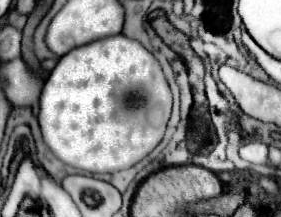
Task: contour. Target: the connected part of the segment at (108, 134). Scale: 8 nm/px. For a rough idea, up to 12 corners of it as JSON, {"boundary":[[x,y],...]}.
{"boundary":[[117,34],[61,56],[43,142],[91,174],[161,142],[171,90]]}

